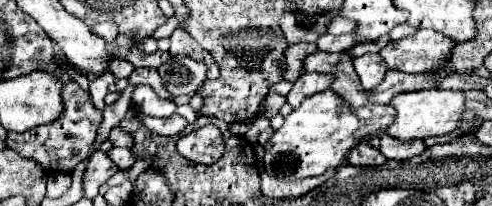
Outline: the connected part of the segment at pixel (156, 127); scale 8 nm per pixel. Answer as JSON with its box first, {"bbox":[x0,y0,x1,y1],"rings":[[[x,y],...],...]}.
{"bbox":[135,113,187,135],"rings":[[[135,113],[135,115],[141,119],[141,123],[143,123],[149,131],[153,131],[153,133],[157,133],[157,135],[179,135],[179,133],[187,127],[187,121],[185,121],[181,115],[171,115],[171,117],[167,117],[167,119],[147,117],[147,115],[141,115],[141,113]]]}

